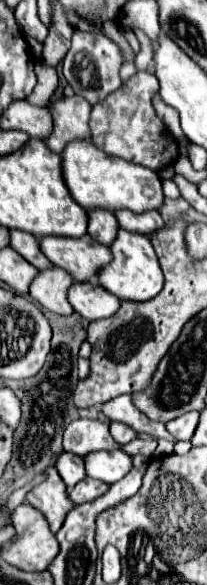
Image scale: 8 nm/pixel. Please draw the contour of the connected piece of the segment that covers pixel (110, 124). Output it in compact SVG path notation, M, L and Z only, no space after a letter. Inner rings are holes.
M138 71L128 79L126 85L111 93L102 103L92 106L89 126L94 145L108 155L144 165L152 171L160 171L174 163L178 157L178 145L166 137L164 123L156 117L152 107L152 95L158 91L156 75Z

